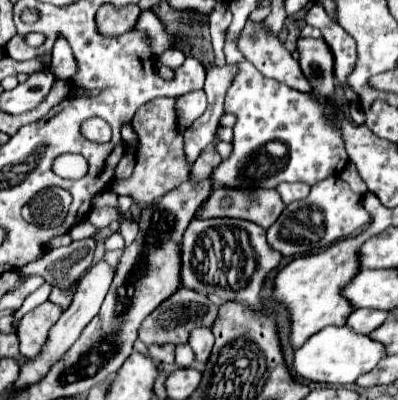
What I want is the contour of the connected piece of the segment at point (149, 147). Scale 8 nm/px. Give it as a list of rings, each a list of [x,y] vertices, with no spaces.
[[[156,98],[136,110],[132,118],[132,126],[140,140],[136,150],[136,168],[130,178],[112,182],[112,190],[116,190],[120,196],[126,194],[132,196],[134,202],[148,204],[160,200],[166,192],[178,188],[182,182],[188,180],[190,168],[184,156],[184,138],[178,134],[174,104],[176,98]]]

